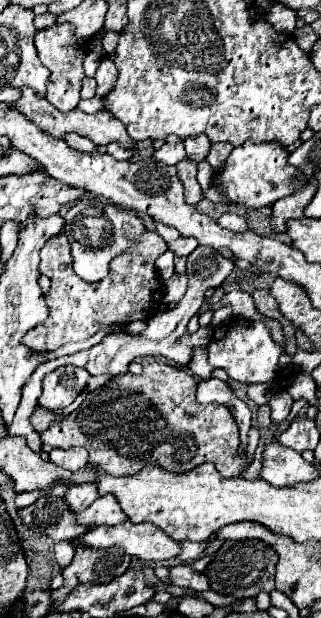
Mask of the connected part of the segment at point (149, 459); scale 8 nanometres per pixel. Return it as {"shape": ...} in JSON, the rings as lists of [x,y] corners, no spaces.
{"shape":[[[151,362],[151,364],[145,364],[143,366],[143,372],[139,376],[133,376],[133,374],[123,374],[123,376],[117,376],[113,378],[111,382],[107,382],[105,386],[101,386],[99,390],[91,392],[91,396],[79,406],[79,414],[73,412],[67,420],[61,420],[57,424],[51,424],[51,428],[47,432],[41,434],[41,440],[43,444],[49,444],[51,448],[85,448],[89,452],[89,466],[93,466],[99,474],[111,474],[111,476],[129,476],[129,474],[135,474],[137,470],[141,470],[145,464],[159,464],[163,470],[167,472],[191,472],[193,468],[201,466],[203,462],[213,462],[219,470],[221,476],[243,476],[245,468],[249,466],[247,462],[247,454],[239,454],[239,446],[241,446],[241,440],[239,440],[239,428],[235,424],[235,420],[231,418],[231,412],[221,406],[221,404],[197,404],[195,400],[195,378],[191,374],[187,374],[183,368],[177,368],[177,366],[169,366],[165,362]]]}

